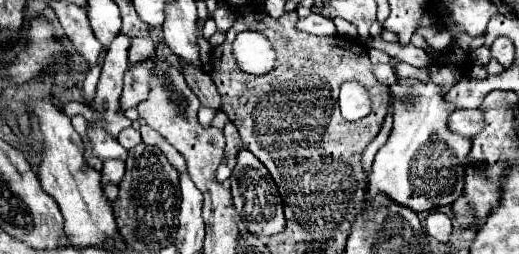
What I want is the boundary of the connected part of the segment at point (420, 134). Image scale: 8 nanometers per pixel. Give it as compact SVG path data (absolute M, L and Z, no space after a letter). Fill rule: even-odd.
M441 50L433 52L435 58L431 58L423 68L429 72L429 82L397 78L397 84L389 86L393 128L389 140L377 152L369 174L369 202L379 194L387 194L393 202L421 214L437 206L451 204L463 194L463 170L467 166L471 138L447 130L447 118L457 106L445 102L445 94L465 78L467 64L441 60Z

